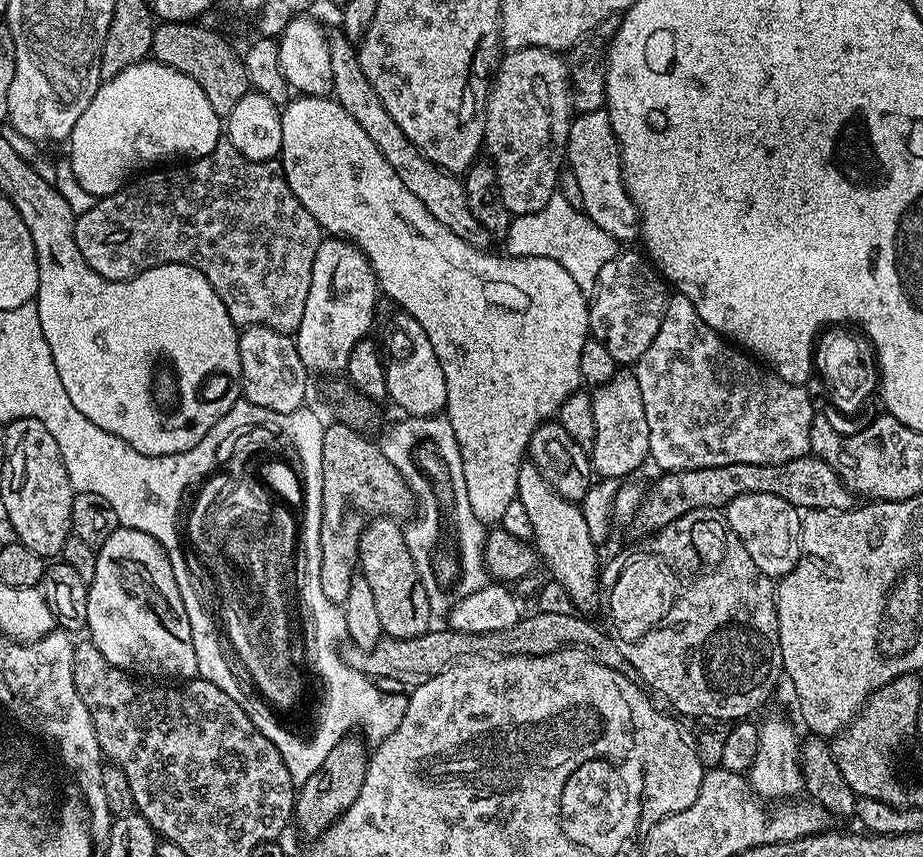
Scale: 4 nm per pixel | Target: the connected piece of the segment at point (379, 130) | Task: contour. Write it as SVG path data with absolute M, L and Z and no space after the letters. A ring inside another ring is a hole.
M340 30L329 31L327 38L330 46L330 74L334 99L342 105L346 114L350 114L350 118L354 118L354 122L358 122L358 126L362 126L362 130L366 130L370 142L374 142L374 146L382 150L382 158L386 158L386 162L394 166L394 174L402 178L410 194L414 194L418 202L422 202L422 206L426 206L426 210L430 210L430 214L434 214L434 218L442 222L442 226L446 226L446 230L458 234L458 238L462 238L462 242L470 242L470 246L481 250L487 249L490 243L488 231L484 229L482 222L478 222L478 218L474 218L474 214L470 214L470 202L466 202L463 183L453 173L445 172L437 164L426 159L414 146L414 142L410 142L410 138L402 134L398 122L394 122L386 106L382 106L382 98L374 94L370 78L362 74L357 45Z

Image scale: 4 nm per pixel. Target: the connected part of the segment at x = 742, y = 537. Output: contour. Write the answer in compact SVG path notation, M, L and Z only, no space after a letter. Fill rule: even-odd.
M751 492L739 495L724 508L725 523L750 555L762 574L779 578L794 571L802 559L800 550L801 509L795 508L786 498L774 494Z

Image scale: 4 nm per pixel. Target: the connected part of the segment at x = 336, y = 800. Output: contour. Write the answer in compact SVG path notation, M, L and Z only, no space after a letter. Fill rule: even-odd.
M344 735L334 750L326 754L326 762L310 774L305 784L299 785L294 805L294 828L296 824L302 835L315 838L340 819L343 812L350 810L350 806L354 806L354 798L358 798L358 790L362 790L362 782L366 782L369 757L369 745L359 735Z

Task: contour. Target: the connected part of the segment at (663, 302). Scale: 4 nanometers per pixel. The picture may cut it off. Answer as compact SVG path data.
M621 251L613 260L606 262L606 266L602 266L596 291L591 293L588 305L591 339L602 342L620 366L635 365L642 354L650 350L650 342L654 342L654 334L658 334L662 326L670 295L664 277L652 261L647 255L637 252Z

